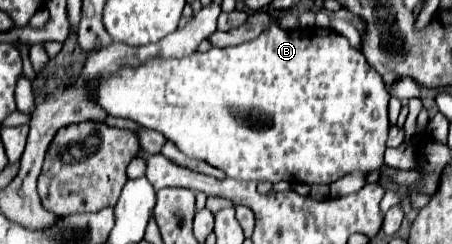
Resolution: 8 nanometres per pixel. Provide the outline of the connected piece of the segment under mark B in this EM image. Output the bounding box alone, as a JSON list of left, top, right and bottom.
[83,16,389,184]

